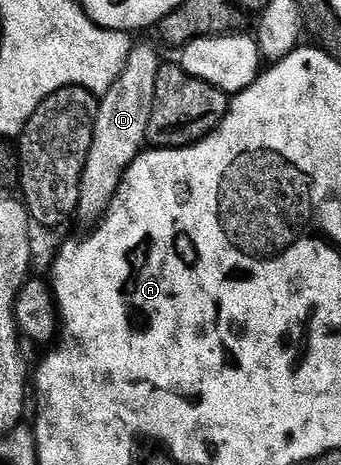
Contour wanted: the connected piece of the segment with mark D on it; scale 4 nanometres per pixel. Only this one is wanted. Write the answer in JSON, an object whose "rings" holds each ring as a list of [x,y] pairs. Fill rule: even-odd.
{"rings":[[[133,45],[120,75],[99,99],[100,107],[94,110],[90,152],[86,156],[80,181],[79,217],[96,220],[103,215],[124,178],[124,171],[145,149],[148,121],[154,104],[154,88],[161,65],[162,59],[156,55],[154,47]]]}

